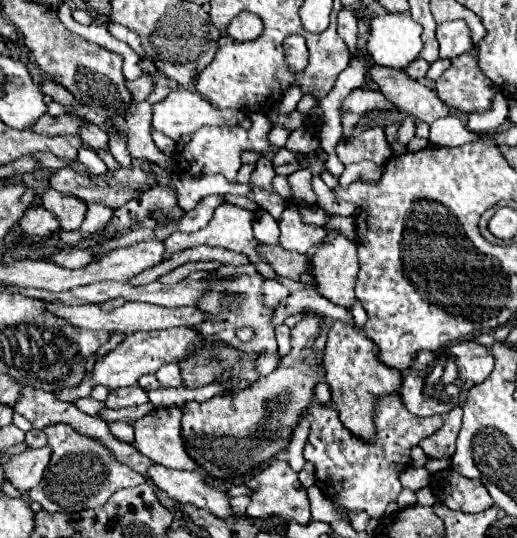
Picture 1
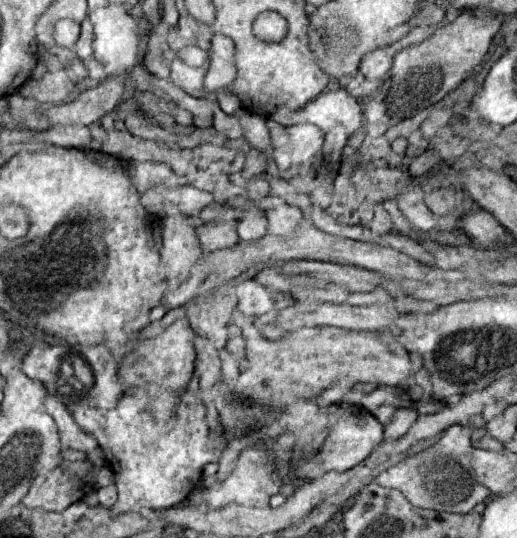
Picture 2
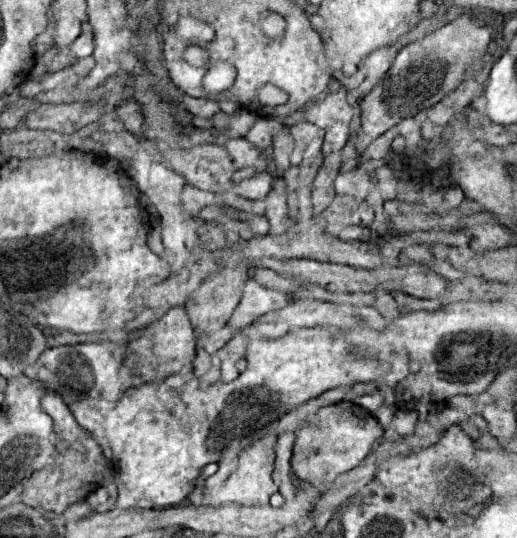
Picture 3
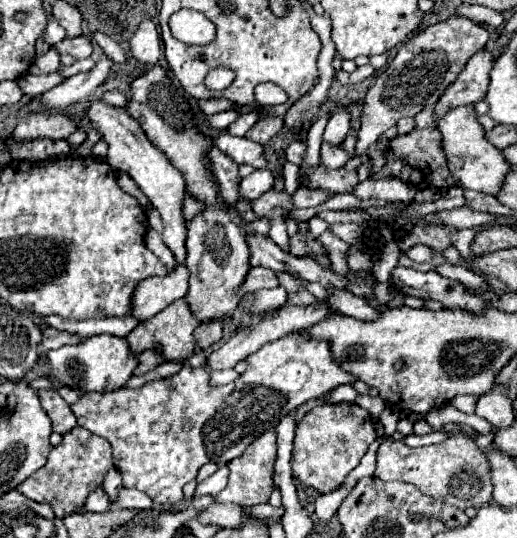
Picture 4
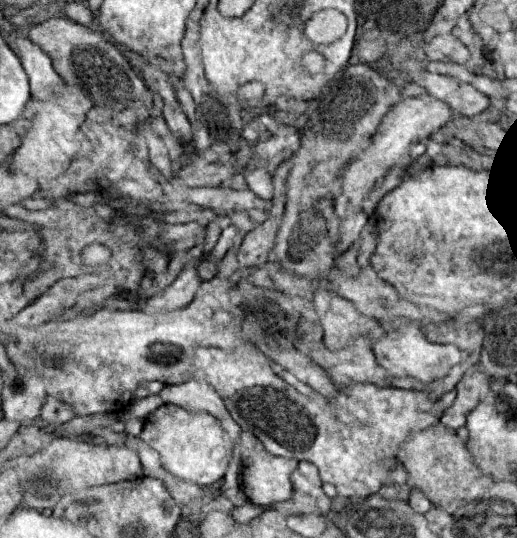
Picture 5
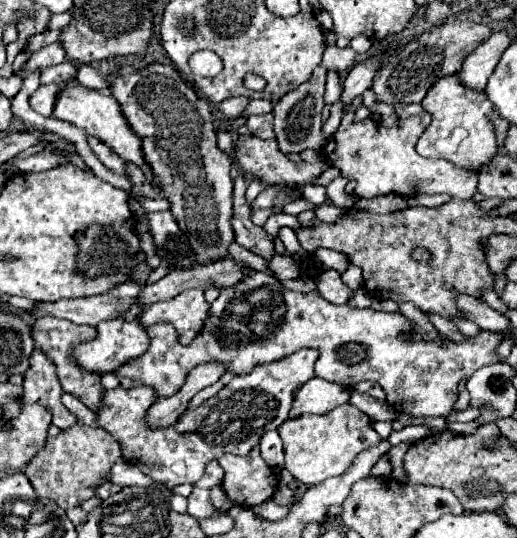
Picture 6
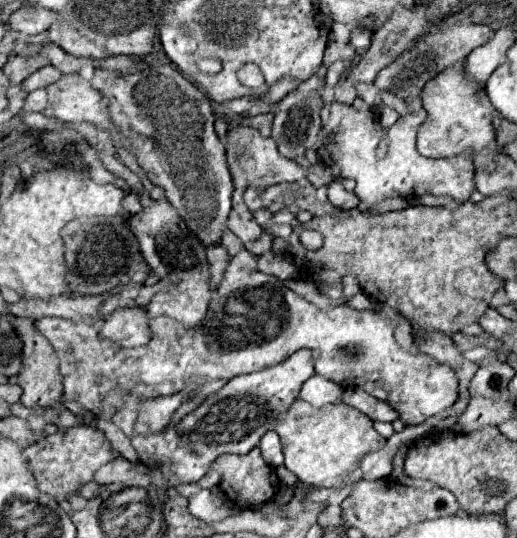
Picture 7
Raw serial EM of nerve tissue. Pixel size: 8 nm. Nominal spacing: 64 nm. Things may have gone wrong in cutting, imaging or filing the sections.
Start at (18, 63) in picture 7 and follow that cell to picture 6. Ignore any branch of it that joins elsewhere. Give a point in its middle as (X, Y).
(51, 55)

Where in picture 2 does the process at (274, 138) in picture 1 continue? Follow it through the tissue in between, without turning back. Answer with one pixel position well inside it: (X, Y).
(229, 128)

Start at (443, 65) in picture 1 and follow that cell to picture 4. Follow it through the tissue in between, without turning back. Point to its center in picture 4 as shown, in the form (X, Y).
(34, 86)

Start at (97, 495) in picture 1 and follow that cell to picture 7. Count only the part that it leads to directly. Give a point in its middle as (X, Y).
(485, 471)

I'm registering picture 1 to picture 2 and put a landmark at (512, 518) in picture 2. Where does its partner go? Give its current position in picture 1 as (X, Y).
(4, 518)

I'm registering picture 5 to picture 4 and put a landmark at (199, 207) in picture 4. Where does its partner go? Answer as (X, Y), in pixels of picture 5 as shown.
(317, 207)

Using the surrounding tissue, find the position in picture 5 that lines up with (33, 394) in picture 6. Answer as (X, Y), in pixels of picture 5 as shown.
(483, 394)

